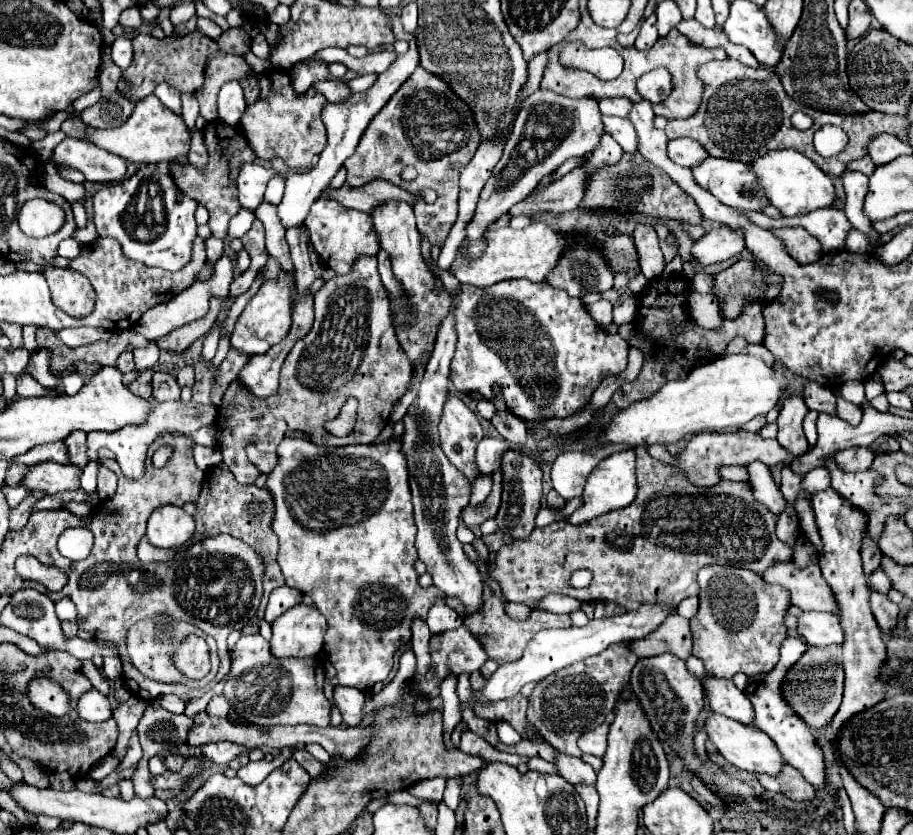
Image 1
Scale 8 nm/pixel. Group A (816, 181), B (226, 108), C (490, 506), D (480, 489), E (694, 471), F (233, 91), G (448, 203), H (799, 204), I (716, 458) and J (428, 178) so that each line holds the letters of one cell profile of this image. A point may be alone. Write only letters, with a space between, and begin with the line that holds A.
A H
B F
C
D
E I
G J

